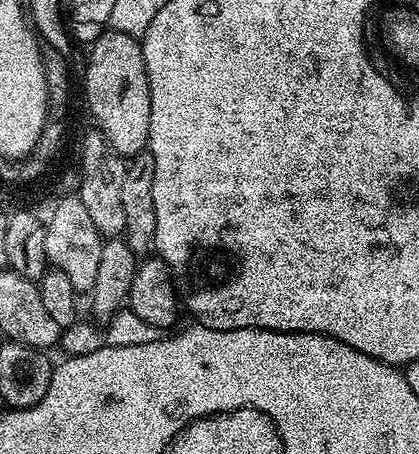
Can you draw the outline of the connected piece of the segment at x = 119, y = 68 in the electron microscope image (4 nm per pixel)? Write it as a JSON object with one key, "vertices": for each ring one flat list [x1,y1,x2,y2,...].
{"vertices":[[106,29,94,40,89,51,86,103,98,122,97,130,110,142,117,155,139,155,147,150,150,141,150,90,142,44,128,33]]}

